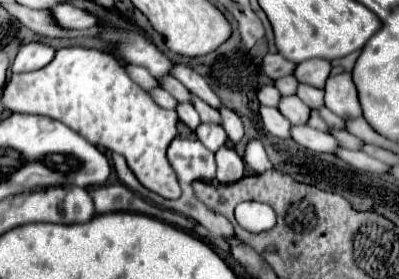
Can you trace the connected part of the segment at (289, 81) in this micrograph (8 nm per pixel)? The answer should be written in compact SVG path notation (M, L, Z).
M284 76L284 78L278 78L276 80L276 88L280 90L282 96L292 96L292 94L296 94L298 82L296 82L294 76Z

